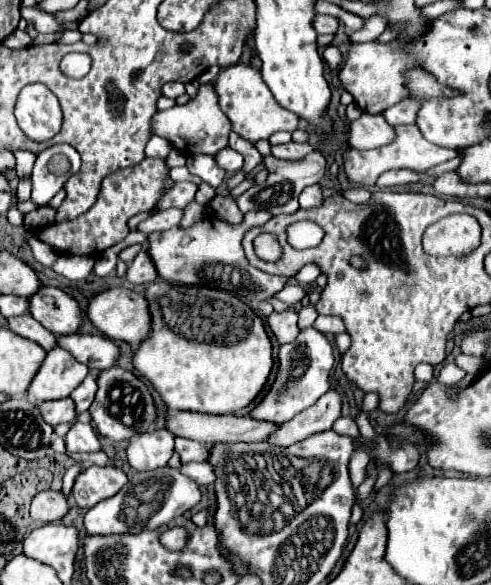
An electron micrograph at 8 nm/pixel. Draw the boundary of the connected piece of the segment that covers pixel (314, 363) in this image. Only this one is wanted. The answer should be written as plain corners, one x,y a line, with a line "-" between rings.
314,328
302,330
294,342
280,346
280,350
278,350
280,366
276,372
276,380
272,382
272,388
262,396
262,400
246,416
262,420
262,422
282,424
282,422
288,422
290,418
294,418
298,412
312,406
322,394
326,394
330,390
328,374
334,364
332,350
334,350
332,340

